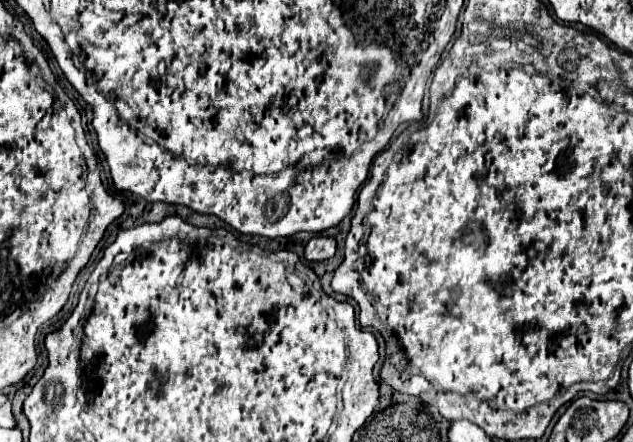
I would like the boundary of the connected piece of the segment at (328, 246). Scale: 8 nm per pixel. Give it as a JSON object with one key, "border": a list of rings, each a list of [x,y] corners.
{"border":[[[312,237],[306,245],[306,259],[308,261],[320,261],[328,259],[336,253],[336,239],[334,237]]]}

